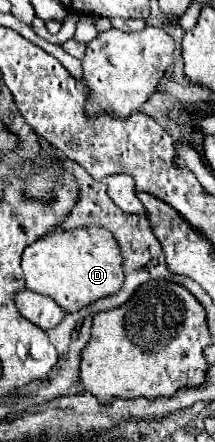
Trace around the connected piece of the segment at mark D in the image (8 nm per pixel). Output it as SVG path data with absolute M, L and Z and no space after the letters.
M99 226L57 230L53 234L47 234L45 238L41 238L25 248L21 268L25 274L25 288L31 292L37 292L37 294L43 294L43 296L51 296L65 312L79 312L81 308L93 304L95 300L119 292L119 288L123 284L119 246L117 246L113 234Z

